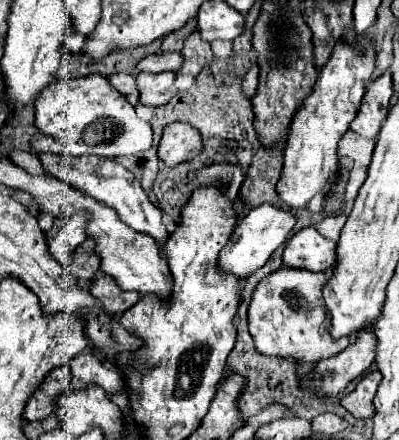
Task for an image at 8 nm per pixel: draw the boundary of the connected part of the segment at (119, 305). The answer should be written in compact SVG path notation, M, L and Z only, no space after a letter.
M104 276L102 280L92 282L90 284L90 294L94 298L98 298L102 308L104 308L104 312L112 314L112 316L120 316L122 312L126 312L128 308L132 308L140 300L138 292L122 290L116 284L116 280L110 278L110 276Z

